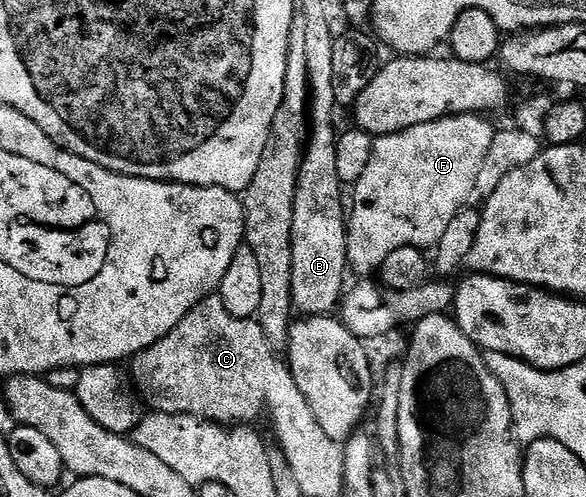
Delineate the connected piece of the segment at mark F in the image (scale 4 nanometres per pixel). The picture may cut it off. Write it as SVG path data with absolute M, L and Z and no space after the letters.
M476 113L454 115L447 119L439 119L433 123L423 123L393 135L381 135L373 142L370 165L366 165L366 173L362 173L360 180L354 184L353 191L356 192L352 195L352 203L350 199L350 210L346 215L348 224L348 265L353 272L357 271L358 274L364 275L360 277L372 277L379 272L382 261L386 261L386 257L390 257L390 253L394 253L396 249L402 249L403 247L435 248L437 241L442 237L442 233L446 233L446 225L450 225L450 221L454 221L454 217L458 212L463 211L469 200L473 198L475 182L478 181L479 170L482 169L483 161L491 149L494 134L494 127L491 127L484 119L487 118Z

